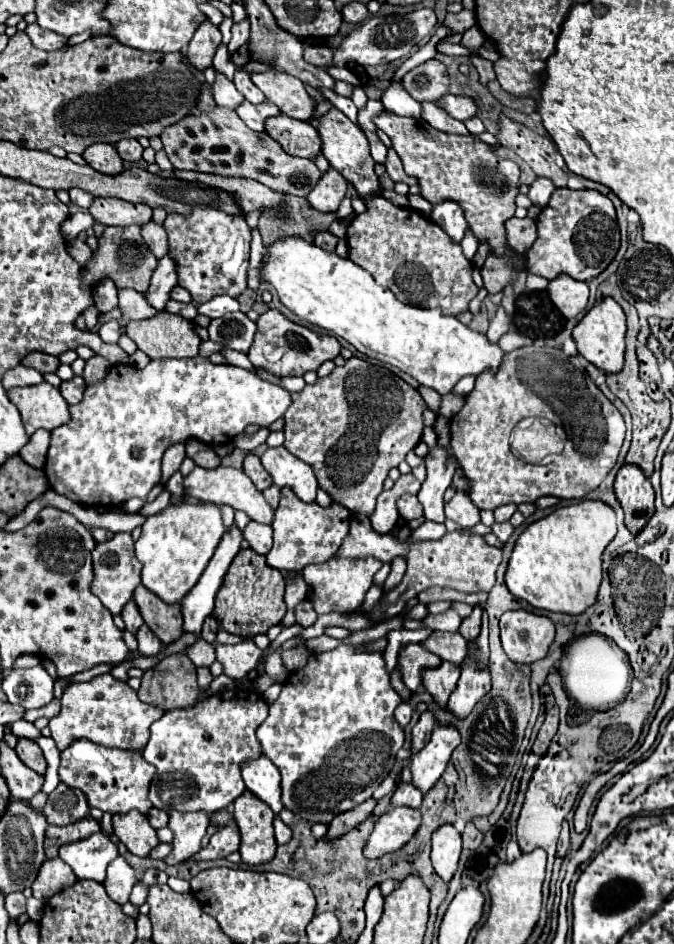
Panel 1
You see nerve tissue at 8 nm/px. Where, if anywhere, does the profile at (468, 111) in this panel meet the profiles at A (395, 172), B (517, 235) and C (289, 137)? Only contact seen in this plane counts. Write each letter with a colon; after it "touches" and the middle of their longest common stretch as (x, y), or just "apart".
A: apart
B: apart
C: apart

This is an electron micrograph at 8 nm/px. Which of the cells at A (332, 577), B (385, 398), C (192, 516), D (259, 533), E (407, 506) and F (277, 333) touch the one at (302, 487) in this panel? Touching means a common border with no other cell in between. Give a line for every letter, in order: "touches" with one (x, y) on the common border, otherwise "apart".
A: apart
B: touches (303, 461)
C: apart
D: apart
E: apart
F: apart

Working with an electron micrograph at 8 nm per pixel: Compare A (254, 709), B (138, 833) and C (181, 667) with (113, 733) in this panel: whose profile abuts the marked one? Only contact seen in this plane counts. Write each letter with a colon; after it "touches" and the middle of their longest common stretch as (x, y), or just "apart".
A: touches (149, 732)
B: apart
C: touches (148, 702)

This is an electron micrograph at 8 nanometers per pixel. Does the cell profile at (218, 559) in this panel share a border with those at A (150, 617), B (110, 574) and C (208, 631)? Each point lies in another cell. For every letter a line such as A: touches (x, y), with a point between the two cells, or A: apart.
A: touches (182, 617)
B: apart
C: touches (202, 624)

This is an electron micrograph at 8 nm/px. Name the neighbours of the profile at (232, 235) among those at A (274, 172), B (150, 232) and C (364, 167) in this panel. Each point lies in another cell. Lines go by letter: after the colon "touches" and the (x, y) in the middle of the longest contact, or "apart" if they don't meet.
A: apart
B: touches (167, 238)
C: apart

